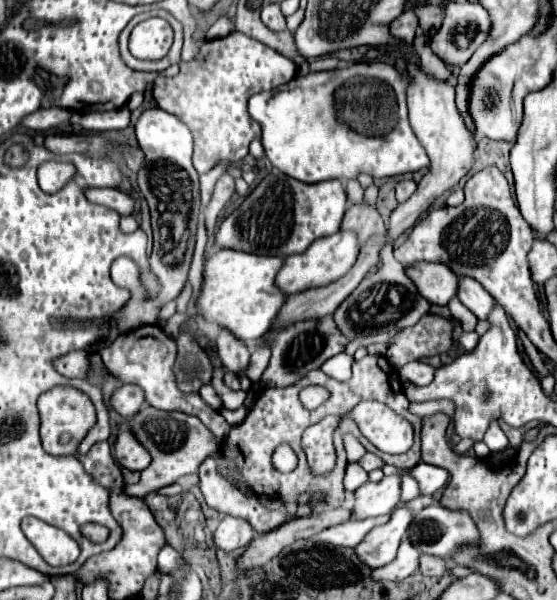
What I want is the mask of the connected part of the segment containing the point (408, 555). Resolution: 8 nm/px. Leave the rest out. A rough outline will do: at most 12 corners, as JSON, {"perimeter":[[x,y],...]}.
{"perimeter":[[410,535],[400,543],[394,563],[372,577],[402,581],[418,571],[420,551]]}

